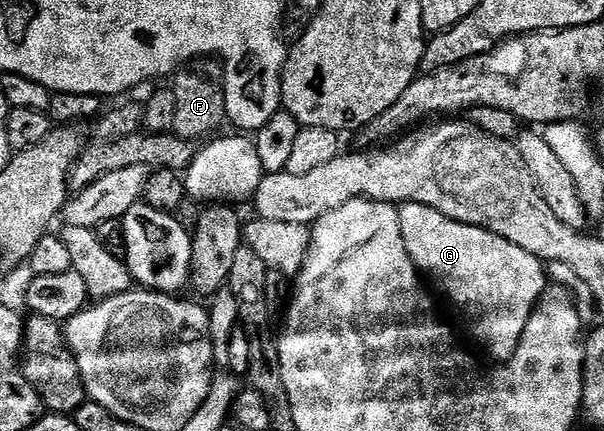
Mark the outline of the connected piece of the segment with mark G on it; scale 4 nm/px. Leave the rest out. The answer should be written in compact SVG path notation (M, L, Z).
M400 203L398 209L401 237L415 266L428 280L436 279L440 289L471 314L475 339L495 358L492 360L511 359L536 303L546 292L544 260L517 249L505 237L453 221L424 203Z

